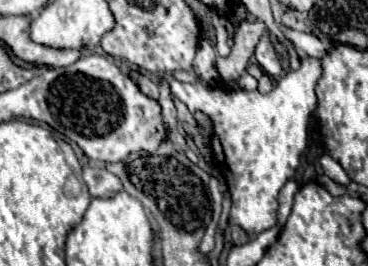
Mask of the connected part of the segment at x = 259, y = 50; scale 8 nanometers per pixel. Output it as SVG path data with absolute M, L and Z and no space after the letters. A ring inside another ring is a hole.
M263 36L255 48L255 56L259 66L271 76L279 76L282 71L280 58L267 36Z

